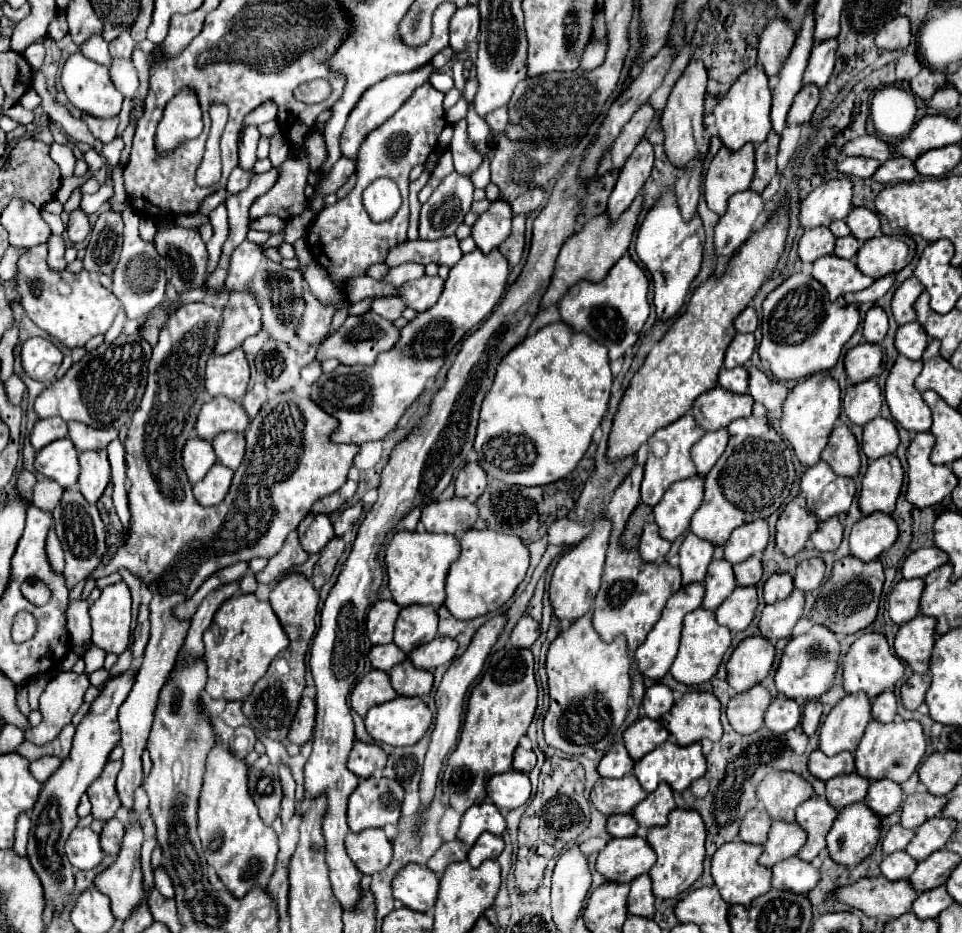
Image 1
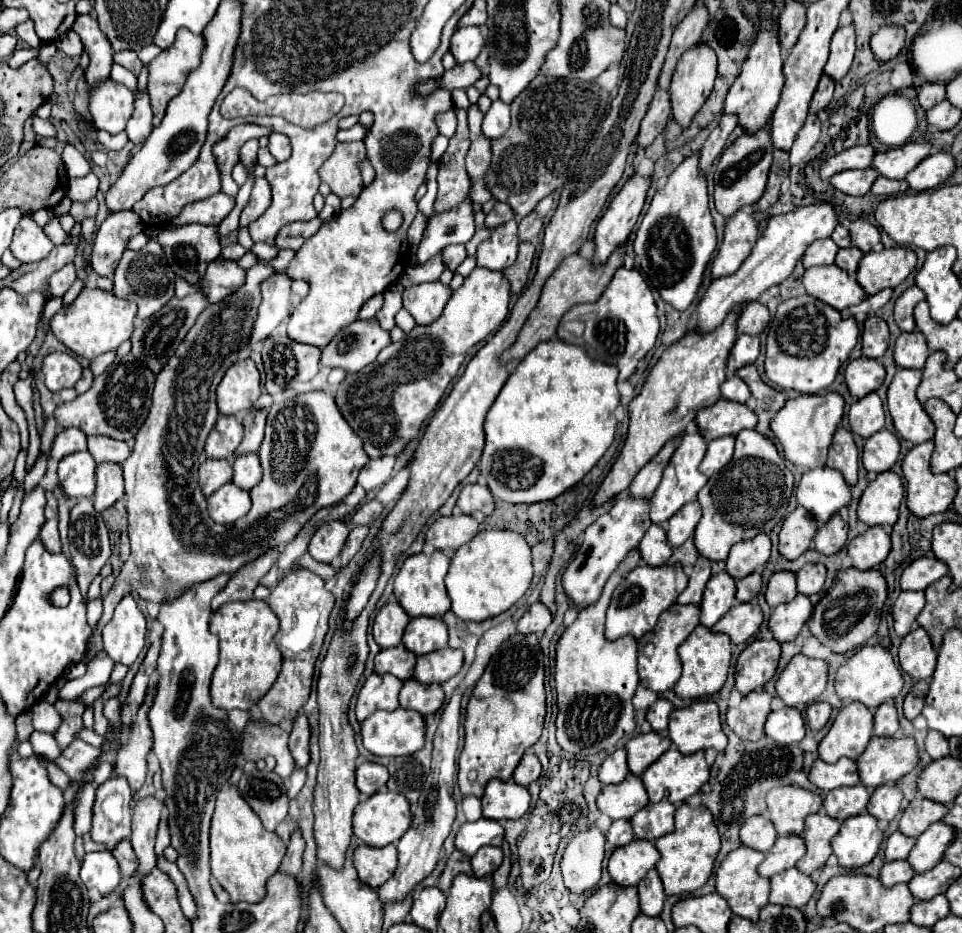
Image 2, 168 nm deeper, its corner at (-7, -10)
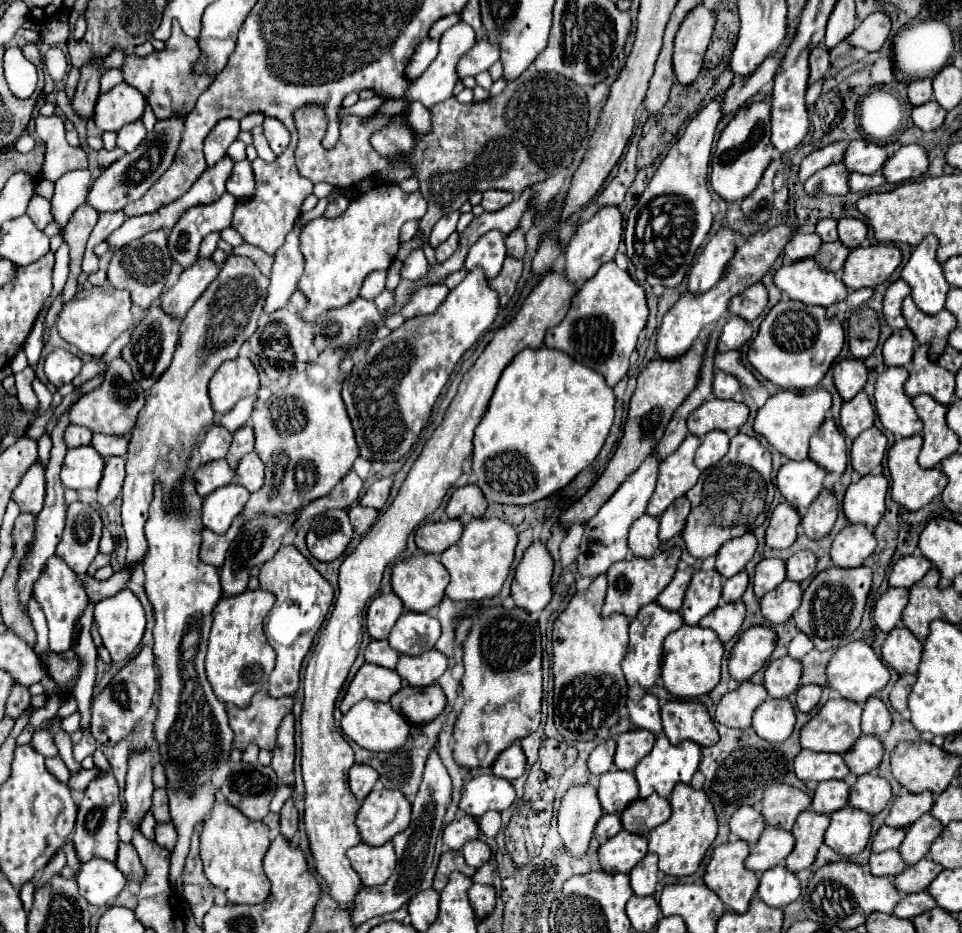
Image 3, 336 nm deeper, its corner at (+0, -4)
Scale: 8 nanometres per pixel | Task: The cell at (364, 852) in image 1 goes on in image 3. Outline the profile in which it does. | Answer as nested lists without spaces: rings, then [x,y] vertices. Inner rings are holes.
[[[360,842],[348,850],[348,860],[352,868],[358,872],[362,886],[384,884],[396,868],[392,842],[386,842],[384,846],[378,846],[378,848]]]

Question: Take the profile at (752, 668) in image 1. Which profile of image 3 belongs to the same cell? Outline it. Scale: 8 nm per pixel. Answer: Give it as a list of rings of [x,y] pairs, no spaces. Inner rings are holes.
[[[752,626],[752,630],[742,632],[728,658],[730,676],[740,682],[750,680],[766,664],[774,648],[776,632],[770,626]]]

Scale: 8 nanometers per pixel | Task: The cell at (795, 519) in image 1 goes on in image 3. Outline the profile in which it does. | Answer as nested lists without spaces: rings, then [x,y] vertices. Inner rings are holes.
[[[780,502],[770,516],[770,524],[766,528],[766,544],[770,548],[788,548],[798,536],[798,524],[800,514],[790,504]]]

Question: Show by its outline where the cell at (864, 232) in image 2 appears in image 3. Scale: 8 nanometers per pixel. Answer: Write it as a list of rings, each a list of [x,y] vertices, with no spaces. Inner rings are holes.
[[[844,218],[838,222],[838,240],[850,250],[864,244],[866,232],[868,232],[868,226],[862,220]]]

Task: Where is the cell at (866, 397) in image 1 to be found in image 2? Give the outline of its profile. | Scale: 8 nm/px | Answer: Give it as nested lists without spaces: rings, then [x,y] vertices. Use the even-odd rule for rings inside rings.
[[[871,392],[865,398],[855,400],[851,404],[851,410],[849,410],[851,432],[863,438],[869,438],[883,428],[883,422],[885,422],[885,408],[877,392]]]

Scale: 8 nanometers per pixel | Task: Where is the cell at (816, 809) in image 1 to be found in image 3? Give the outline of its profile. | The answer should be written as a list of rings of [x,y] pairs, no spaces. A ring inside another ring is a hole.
[[[802,812],[792,828],[792,836],[796,838],[796,846],[786,858],[784,866],[792,870],[794,874],[812,866],[818,848],[824,842],[824,832],[828,828],[830,816],[826,814],[816,814],[816,812]]]

